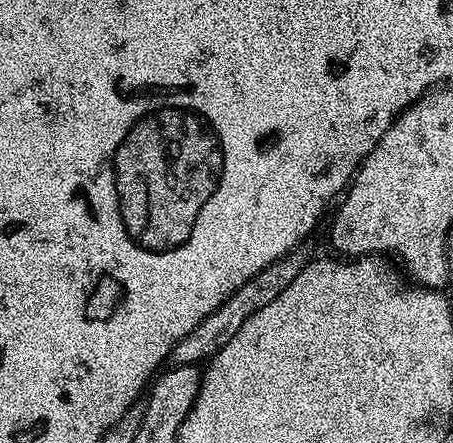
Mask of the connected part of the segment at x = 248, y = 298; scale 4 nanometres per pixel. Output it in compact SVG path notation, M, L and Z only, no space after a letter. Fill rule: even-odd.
M295 251L286 254L278 261L273 261L268 267L264 267L264 271L260 271L252 279L245 281L219 309L212 311L212 315L208 315L195 329L188 331L188 335L184 335L184 339L180 339L180 343L176 343L169 360L174 365L198 365L209 362L211 357L218 354L218 349L224 347L224 343L228 343L228 339L232 339L232 335L236 335L236 331L240 331L240 327L256 311L260 311L260 307L268 307L268 303L272 303L272 299L276 299L276 295L280 295L288 288L288 283L292 283L292 279L296 279L296 275L300 275L307 260L307 254Z

